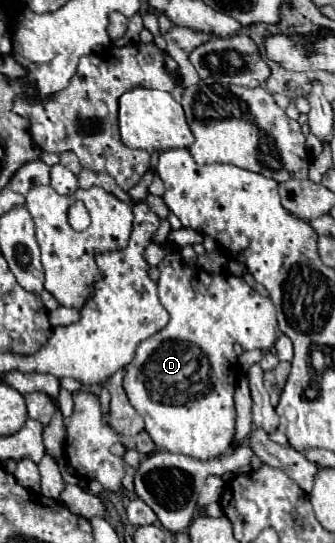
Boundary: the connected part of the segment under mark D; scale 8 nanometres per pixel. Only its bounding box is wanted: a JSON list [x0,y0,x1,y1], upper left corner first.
[123,247,279,461]

